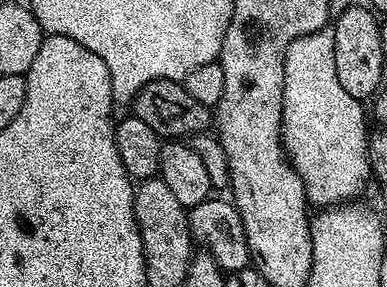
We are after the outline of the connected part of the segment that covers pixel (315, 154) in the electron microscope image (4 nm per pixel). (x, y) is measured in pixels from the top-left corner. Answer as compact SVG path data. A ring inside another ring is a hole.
M325 28L302 36L290 44L284 61L284 104L285 107L300 106L297 114L285 113L284 116L284 148L288 161L298 172L304 185L309 203L316 208L327 208L351 203L364 190L364 181L370 178L368 160L368 139L370 129L364 123L366 110L361 99L350 96L346 88L338 80L338 72L332 69L332 45L334 36L331 29Z

